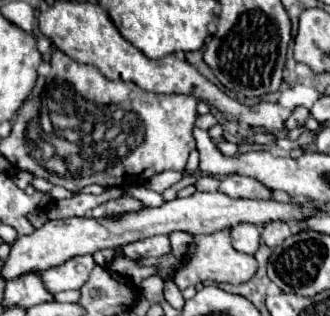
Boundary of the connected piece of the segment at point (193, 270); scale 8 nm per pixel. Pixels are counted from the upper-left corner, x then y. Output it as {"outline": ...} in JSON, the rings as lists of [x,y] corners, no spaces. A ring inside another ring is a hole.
{"outline":[[[220,230],[214,234],[198,234],[194,236],[196,240],[196,252],[194,256],[184,264],[184,270],[180,270],[174,278],[176,286],[180,290],[186,290],[188,286],[194,286],[198,282],[228,282],[228,284],[242,284],[248,282],[256,274],[256,258],[242,254],[232,248],[230,242],[230,230]]]}

